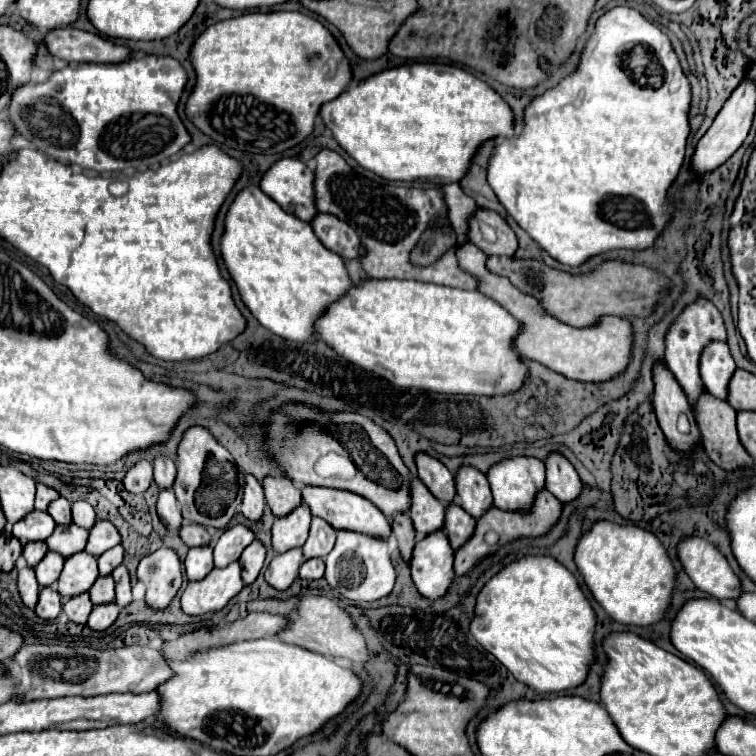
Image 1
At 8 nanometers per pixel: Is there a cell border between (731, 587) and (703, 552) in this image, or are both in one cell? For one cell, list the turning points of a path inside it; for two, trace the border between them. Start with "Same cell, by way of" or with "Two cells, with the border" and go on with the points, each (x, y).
Same cell, by way of (722, 566)

